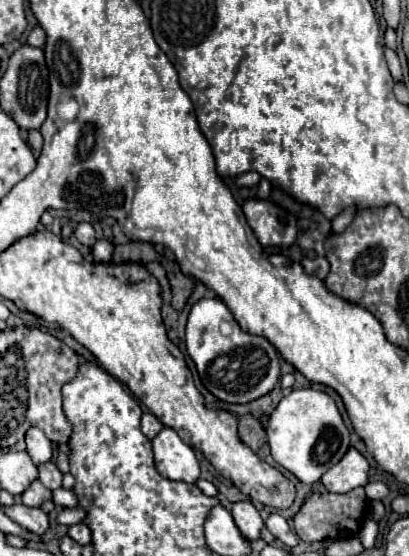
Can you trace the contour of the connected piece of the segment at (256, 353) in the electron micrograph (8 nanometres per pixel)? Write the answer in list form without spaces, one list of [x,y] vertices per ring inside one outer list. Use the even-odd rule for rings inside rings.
[[[199,299],[187,317],[187,353],[193,359],[203,385],[221,401],[249,403],[269,393],[279,379],[279,355],[273,345],[259,335],[241,331],[231,311],[221,299]]]

